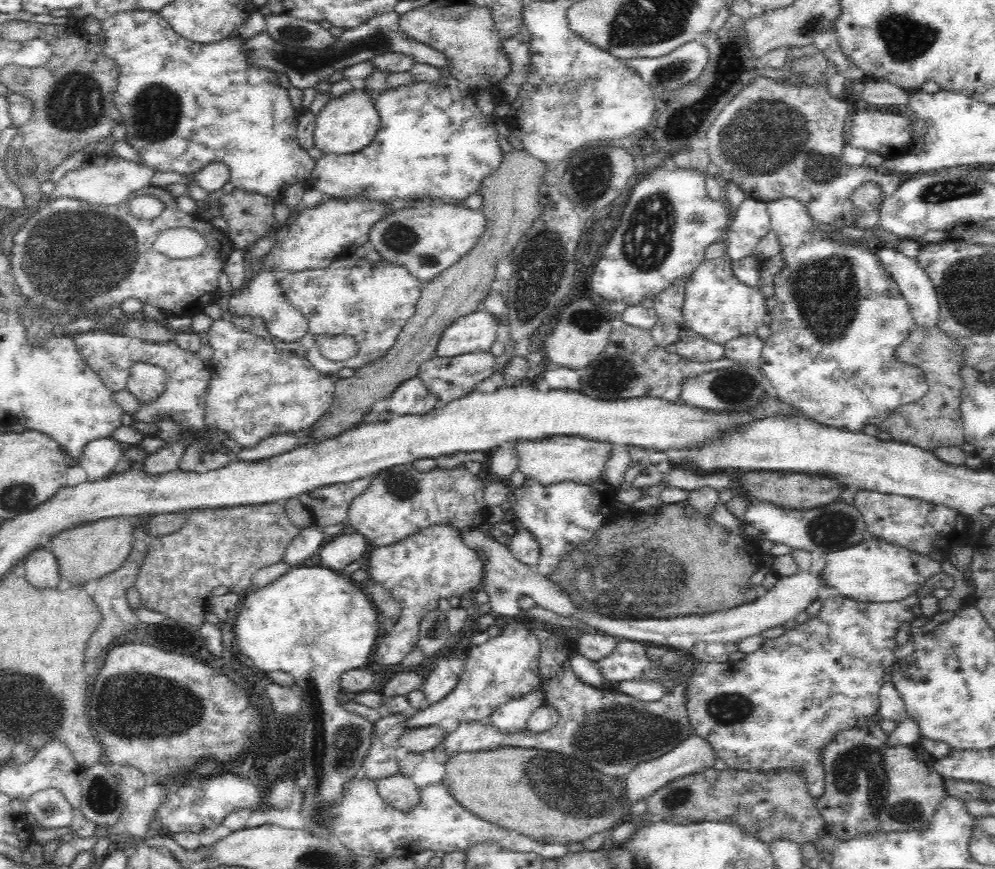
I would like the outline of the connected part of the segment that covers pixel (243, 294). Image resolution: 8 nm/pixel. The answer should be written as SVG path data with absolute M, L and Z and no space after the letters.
M258 270L258 274L251 280L248 286L239 293L230 293L228 298L228 310L234 319L254 317L262 318L277 342L298 343L304 339L309 332L309 323L304 315L294 310L289 302L284 300L282 293L279 291L277 283L278 276L273 270Z

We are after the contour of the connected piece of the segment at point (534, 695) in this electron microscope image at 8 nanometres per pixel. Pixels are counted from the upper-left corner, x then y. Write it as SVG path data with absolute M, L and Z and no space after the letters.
M534 690L520 700L500 706L490 718L490 724L502 733L524 732L527 720L543 705L541 690Z

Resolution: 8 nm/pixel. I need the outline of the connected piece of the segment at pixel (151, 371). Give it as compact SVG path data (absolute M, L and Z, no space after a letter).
M144 359L132 364L127 379L127 390L140 402L152 402L164 392L166 377L167 374L162 369Z

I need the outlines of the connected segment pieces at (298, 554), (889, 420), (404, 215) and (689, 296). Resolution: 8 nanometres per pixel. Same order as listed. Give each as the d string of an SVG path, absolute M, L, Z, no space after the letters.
M318 525L303 526L288 543L281 561L288 566L298 566L302 558L312 558L314 554L319 554L326 538L329 538L328 535Z
M918 327L915 328L912 335L898 348L897 358L903 363L920 368L928 384L927 394L924 394L924 397L920 401L899 406L885 419L877 422L875 426L879 431L887 432L890 434L890 438L895 441L910 443L923 450L932 452L940 447L960 447L966 442L963 433L963 422L961 421L959 411L960 398L962 398L960 388L962 388L962 384L964 384L964 381L958 376L959 368L962 367L962 362L964 362L960 346L962 345L958 345L958 342L948 339L939 327L933 329L929 334L924 333L924 331L918 329Z
M442 202L404 205L380 217L368 229L367 241L382 256L382 261L404 267L418 282L425 285L454 266L472 250L486 230L486 215L481 209Z
M728 253L703 260L694 272L687 275L683 293L683 327L716 345L726 347L738 336L756 335L769 314L764 295L757 287L740 282L732 270L733 260Z

